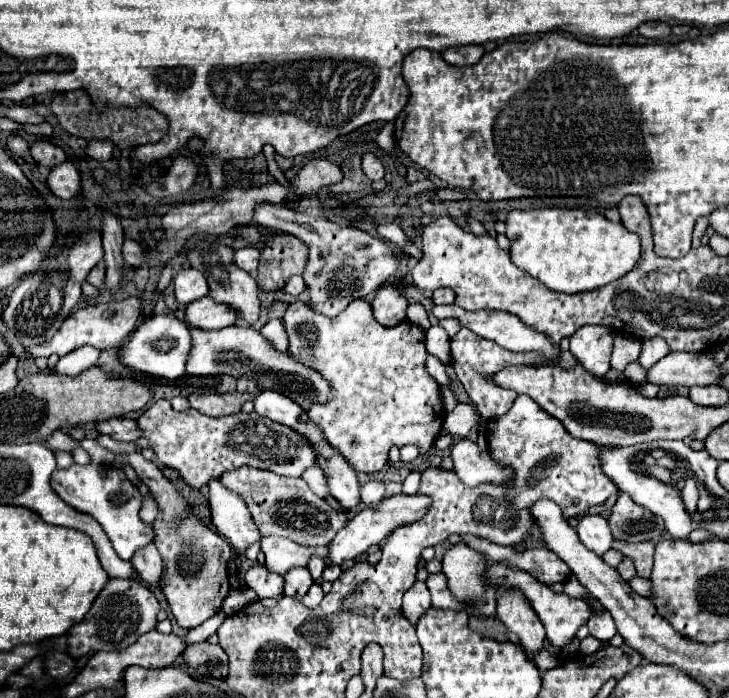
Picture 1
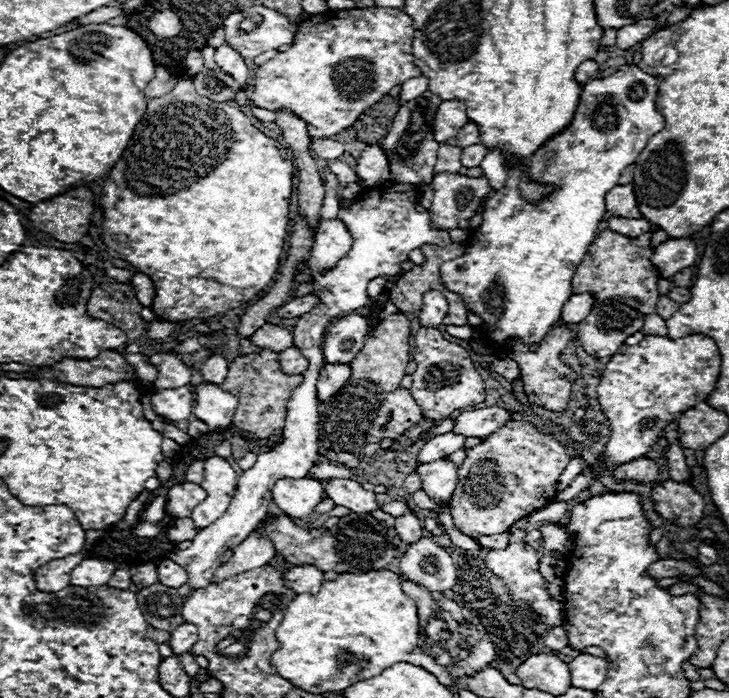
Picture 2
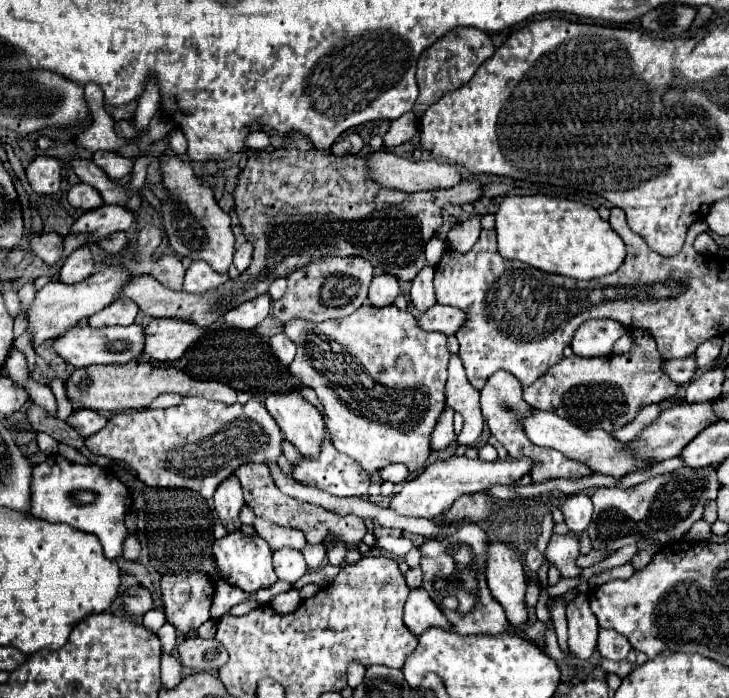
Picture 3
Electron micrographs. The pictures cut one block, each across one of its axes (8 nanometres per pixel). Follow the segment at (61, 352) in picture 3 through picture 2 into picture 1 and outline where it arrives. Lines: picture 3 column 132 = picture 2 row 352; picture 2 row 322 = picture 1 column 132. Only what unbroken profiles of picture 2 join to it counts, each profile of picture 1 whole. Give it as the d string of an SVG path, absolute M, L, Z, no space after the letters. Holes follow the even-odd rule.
M150 316L132 332L128 342L122 348L118 348L118 358L128 368L172 380L184 376L184 360L188 356L188 348L190 336L186 324L172 316Z

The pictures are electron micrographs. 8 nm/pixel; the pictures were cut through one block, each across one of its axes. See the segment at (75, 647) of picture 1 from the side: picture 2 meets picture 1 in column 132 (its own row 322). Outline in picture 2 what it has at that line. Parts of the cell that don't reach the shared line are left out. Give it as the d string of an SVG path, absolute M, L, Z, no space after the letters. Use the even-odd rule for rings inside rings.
M612 230L600 232L572 276L572 292L592 292L596 296L596 308L578 324L578 342L594 358L614 356L628 336L642 330L642 316L656 310L660 272L650 262L654 254L650 234L632 240L612 234Z

